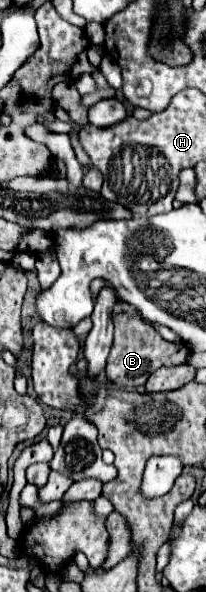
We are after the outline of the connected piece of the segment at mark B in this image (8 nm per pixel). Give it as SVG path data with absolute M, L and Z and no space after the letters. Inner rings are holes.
M117 301L115 305L117 305L117 309L113 311L115 339L113 339L111 353L107 357L107 379L111 383L115 383L117 387L139 387L139 385L145 385L147 377L159 367L163 365L173 367L187 361L189 349L181 339L173 343L161 339L161 335L137 315L135 307L131 307L125 301Z

